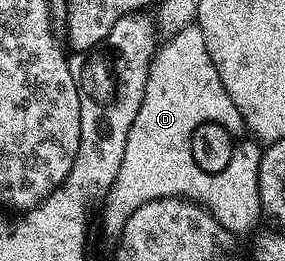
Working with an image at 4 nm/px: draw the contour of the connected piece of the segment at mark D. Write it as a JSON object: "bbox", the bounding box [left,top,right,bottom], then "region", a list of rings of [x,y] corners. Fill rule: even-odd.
{"bbox":[102,23,262,235],"region":[[[193,23],[188,25],[182,31],[171,34],[167,38],[168,41],[159,46],[156,50],[155,57],[152,58],[150,67],[148,68],[148,78],[146,79],[146,95],[142,95],[142,107],[138,107],[138,115],[134,115],[134,127],[130,127],[130,135],[126,135],[126,155],[122,155],[122,168],[118,170],[118,179],[114,179],[112,190],[108,192],[107,197],[102,202],[104,208],[104,221],[113,231],[123,229],[126,219],[130,219],[130,215],[138,207],[142,207],[142,203],[150,203],[154,199],[166,199],[167,197],[184,197],[188,201],[197,201],[202,208],[208,209],[214,215],[214,219],[218,219],[218,223],[222,223],[222,227],[226,227],[226,231],[230,231],[234,235],[240,233],[248,233],[256,225],[256,220],[261,220],[262,210],[260,207],[260,196],[258,195],[258,167],[260,166],[261,146],[256,145],[240,145],[237,144],[232,151],[230,163],[226,163],[226,167],[222,167],[222,171],[217,173],[207,173],[202,171],[202,167],[198,167],[198,163],[194,163],[194,155],[190,155],[190,139],[194,135],[194,131],[198,127],[202,127],[202,123],[218,123],[222,127],[226,127],[228,132],[233,135],[239,135],[245,132],[246,126],[242,119],[242,111],[238,111],[238,107],[234,107],[234,99],[230,99],[230,95],[226,95],[226,87],[222,87],[222,79],[218,75],[218,67],[214,67],[214,59],[210,59],[210,51],[206,51],[206,39],[202,39],[202,31],[199,24]]]}

